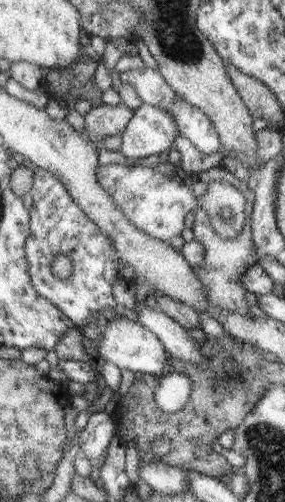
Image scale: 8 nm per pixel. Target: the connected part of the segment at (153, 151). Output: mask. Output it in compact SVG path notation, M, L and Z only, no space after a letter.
M143 104L134 110L134 117L130 119L130 123L121 133L122 144L119 151L135 163L156 160L161 158L164 151L169 152L170 149L173 149L173 143L177 135L176 122L168 112L149 104Z

